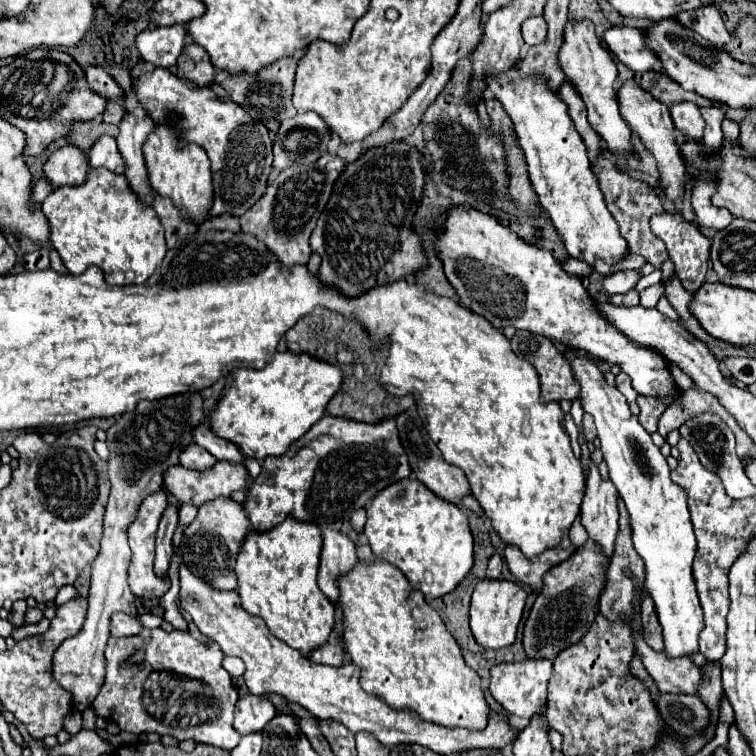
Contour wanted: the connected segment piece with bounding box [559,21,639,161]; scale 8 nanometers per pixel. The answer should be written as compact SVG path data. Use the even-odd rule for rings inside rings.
M591 21L581 23L567 23L565 27L565 43L559 51L561 69L565 71L565 77L573 79L573 85L577 85L577 91L581 93L591 127L605 139L607 149L621 161L637 159L637 151L631 143L631 129L627 121L619 113L619 101L617 101L617 67L601 41L595 35L595 27Z

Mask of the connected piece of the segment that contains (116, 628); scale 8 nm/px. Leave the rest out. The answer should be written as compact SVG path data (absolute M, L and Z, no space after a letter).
M113 613L111 617L111 637L125 637L139 633L141 625L137 617L131 617L127 613Z

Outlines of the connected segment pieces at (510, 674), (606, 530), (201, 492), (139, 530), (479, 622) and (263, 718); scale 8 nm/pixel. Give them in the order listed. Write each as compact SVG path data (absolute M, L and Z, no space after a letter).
M525 659L519 663L499 663L491 669L491 685L489 691L499 701L507 713L529 719L533 713L541 711L541 705L547 701L547 683L551 677L551 661L549 659Z
M589 461L587 469L587 493L581 505L581 525L587 529L605 555L613 555L613 543L619 521L619 493L613 481L605 481L599 475L597 463Z
M217 461L211 469L193 471L183 465L173 465L163 475L165 489L179 501L201 507L217 497L229 497L233 491L247 485L245 465Z
M155 491L151 495L147 495L139 507L137 519L133 521L133 525L129 527L129 545L133 551L133 559L129 565L129 587L131 593L135 597L143 597L143 599L161 599L169 587L171 587L171 579L167 575L157 575L153 569L153 559L155 559L155 533L157 533L157 525L161 519L161 513L167 507L167 495L165 491Z
M483 579L475 585L471 595L471 631L485 649L509 647L517 637L517 627L523 617L527 593L521 585L507 579Z
M247 693L237 701L235 729L241 735L261 731L267 725L267 721L271 721L273 717L275 717L275 705L271 703L269 693L263 695Z

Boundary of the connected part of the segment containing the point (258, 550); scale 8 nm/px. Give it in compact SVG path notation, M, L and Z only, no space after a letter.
M287 517L281 525L269 529L269 531L249 531L243 539L235 573L239 579L239 597L243 607L261 619L265 619L269 631L289 643L289 647L301 651L303 655L309 655L311 649L323 645L333 629L333 605L331 601L321 593L317 585L317 569L321 561L321 547L323 547L323 535L319 525L297 521L295 517Z

